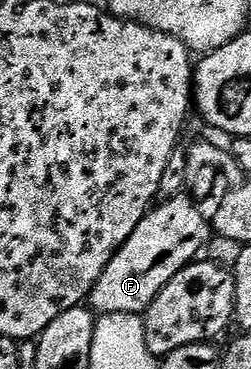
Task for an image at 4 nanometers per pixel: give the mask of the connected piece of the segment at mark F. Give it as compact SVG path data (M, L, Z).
M174 196L154 205L135 232L131 232L129 239L115 252L103 276L99 276L87 299L88 305L98 315L144 315L161 289L200 255L197 253L208 244L209 234L210 219L192 197Z

